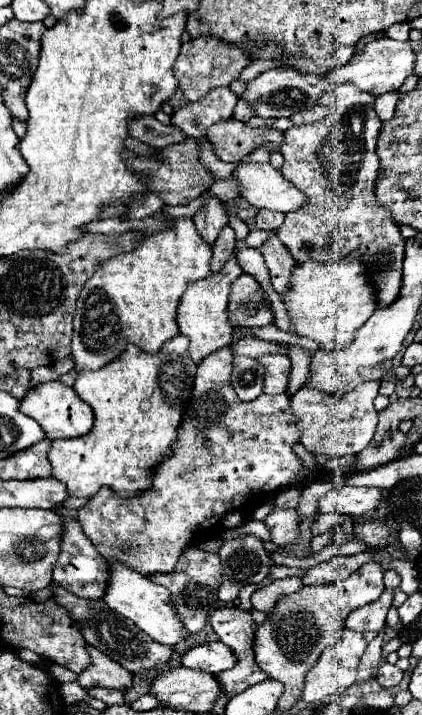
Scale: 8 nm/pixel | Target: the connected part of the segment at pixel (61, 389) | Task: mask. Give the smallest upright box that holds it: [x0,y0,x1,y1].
[20,382,94,440]

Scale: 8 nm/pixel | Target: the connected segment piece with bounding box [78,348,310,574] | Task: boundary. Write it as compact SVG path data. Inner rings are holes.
M222 348L198 364L192 400L182 416L176 448L152 470L152 486L148 490L134 498L118 498L110 488L100 488L100 492L78 510L78 522L82 524L84 534L104 558L120 558L142 574L172 572L180 554L198 532L214 528L224 514L242 508L252 496L288 488L310 474L292 450L292 444L300 440L300 432L296 428L296 416L290 408L290 398L286 394L262 393L252 402L240 402L230 386L230 372L230 348Z

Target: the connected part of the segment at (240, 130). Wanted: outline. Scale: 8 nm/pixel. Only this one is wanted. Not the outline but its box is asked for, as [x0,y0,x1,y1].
[208,120,284,164]

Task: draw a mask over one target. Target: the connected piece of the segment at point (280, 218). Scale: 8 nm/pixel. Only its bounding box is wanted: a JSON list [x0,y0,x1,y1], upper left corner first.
[258,210,284,230]

